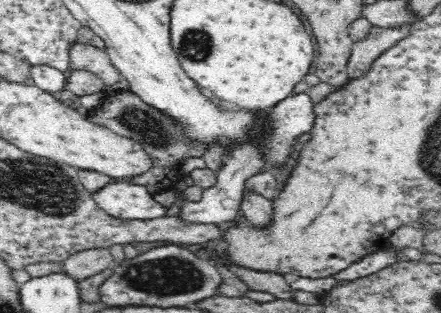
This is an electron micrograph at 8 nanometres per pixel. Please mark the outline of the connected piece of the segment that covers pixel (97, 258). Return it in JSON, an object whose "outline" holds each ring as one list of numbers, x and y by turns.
{"outline":[[92,246,88,250,82,250,82,252,76,252,72,254,70,258,66,258,62,262,64,270,76,278,76,280,82,280,86,276,94,276,98,274,100,270,108,268,110,264,114,262,112,254,110,254,110,248,102,248,102,246]]}

